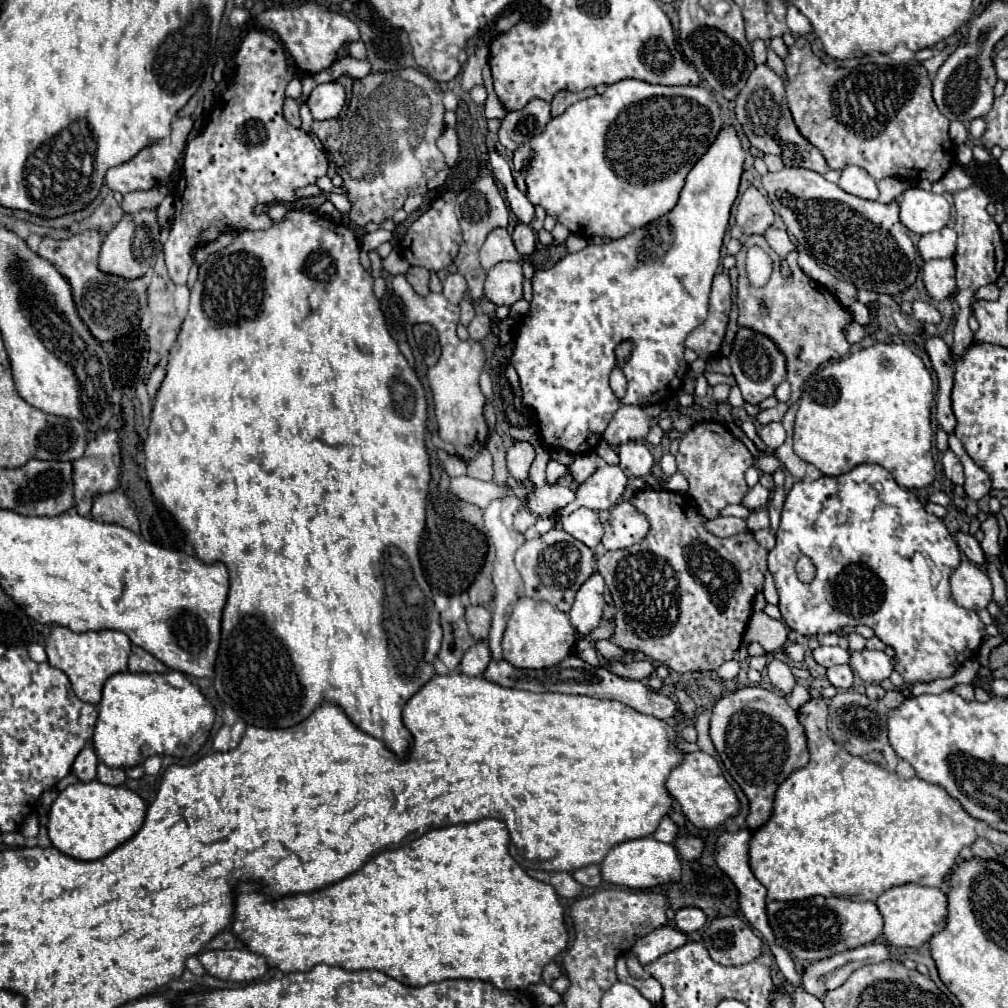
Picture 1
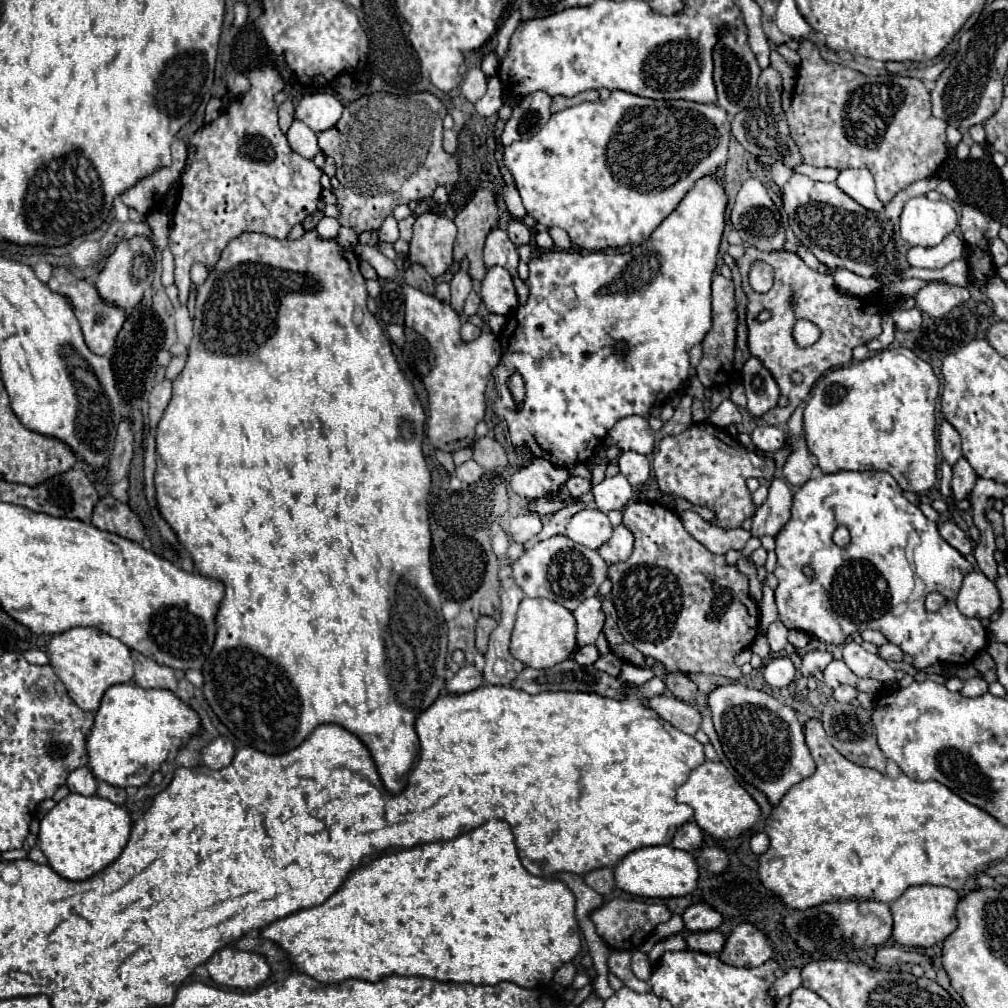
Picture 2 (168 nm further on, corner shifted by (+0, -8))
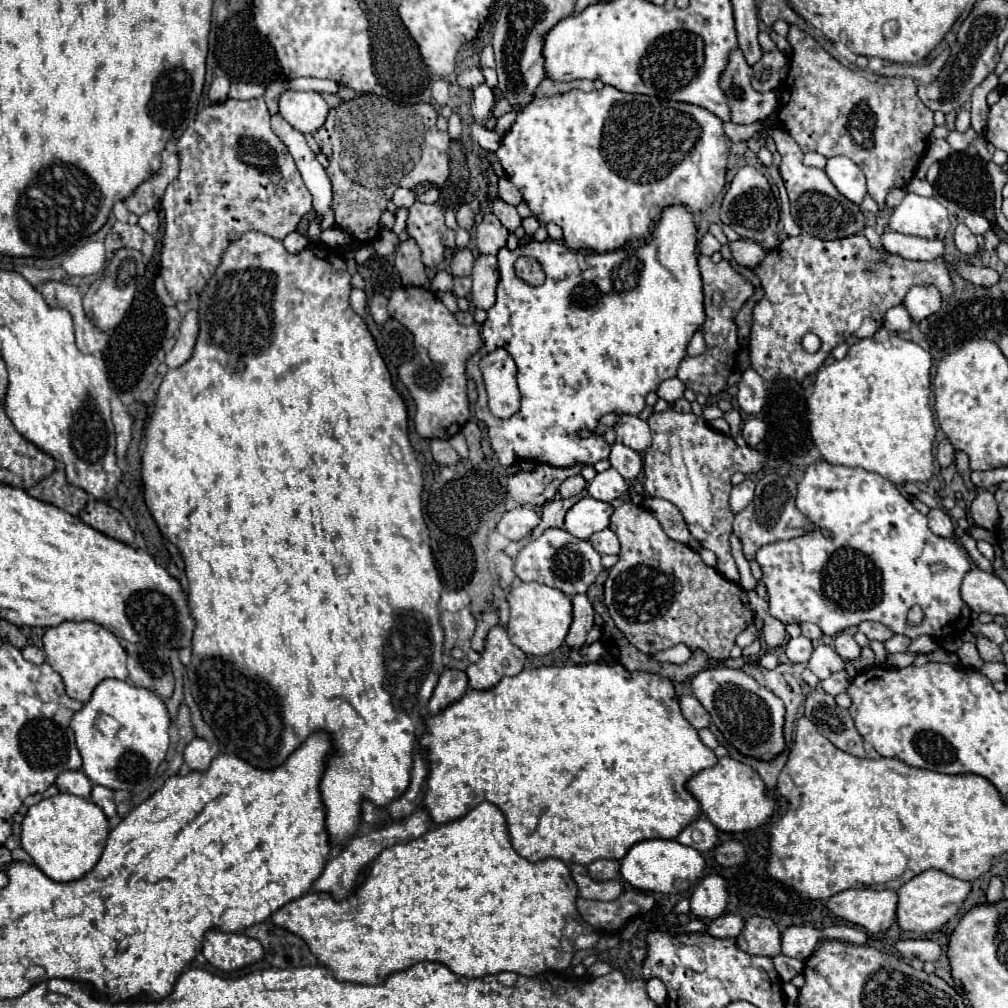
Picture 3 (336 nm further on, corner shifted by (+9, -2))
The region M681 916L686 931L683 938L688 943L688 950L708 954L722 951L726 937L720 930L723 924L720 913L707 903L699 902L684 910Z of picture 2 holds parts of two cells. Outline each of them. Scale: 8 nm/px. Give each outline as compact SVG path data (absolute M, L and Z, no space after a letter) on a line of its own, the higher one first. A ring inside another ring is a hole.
M703 902L691 905L681 916L686 933L713 931L720 929L723 924L722 915Z
M720 929L706 932L684 933L683 938L688 943L688 950L708 954L720 953L726 940L725 934Z

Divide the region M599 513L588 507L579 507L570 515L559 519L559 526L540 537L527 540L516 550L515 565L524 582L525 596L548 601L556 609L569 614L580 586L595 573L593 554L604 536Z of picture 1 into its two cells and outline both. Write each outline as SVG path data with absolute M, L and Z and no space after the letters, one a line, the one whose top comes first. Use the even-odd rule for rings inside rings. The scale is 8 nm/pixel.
M579 507L570 515L559 519L559 526L574 539L582 541L590 550L595 550L605 533L598 515L594 509Z
M560 526L550 529L540 537L525 541L515 553L515 565L524 582L525 596L548 601L556 609L569 614L578 589L596 572L593 567L593 553L582 541L574 539Z

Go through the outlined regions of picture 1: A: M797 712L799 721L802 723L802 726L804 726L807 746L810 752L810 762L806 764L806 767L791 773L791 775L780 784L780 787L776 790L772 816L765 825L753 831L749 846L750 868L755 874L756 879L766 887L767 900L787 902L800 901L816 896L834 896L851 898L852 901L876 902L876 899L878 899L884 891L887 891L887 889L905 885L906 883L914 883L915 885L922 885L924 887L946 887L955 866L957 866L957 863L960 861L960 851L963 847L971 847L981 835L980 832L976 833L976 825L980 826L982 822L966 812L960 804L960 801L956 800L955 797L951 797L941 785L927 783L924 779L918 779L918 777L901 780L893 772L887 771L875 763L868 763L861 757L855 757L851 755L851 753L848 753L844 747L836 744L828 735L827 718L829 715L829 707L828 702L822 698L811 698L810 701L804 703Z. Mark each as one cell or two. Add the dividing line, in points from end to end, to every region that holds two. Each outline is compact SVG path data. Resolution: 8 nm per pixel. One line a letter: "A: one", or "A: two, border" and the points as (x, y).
A: one

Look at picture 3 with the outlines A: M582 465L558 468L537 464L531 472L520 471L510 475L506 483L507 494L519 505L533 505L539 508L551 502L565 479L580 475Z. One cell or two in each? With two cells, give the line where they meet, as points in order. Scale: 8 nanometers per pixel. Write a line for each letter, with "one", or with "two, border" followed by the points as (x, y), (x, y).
A: one

